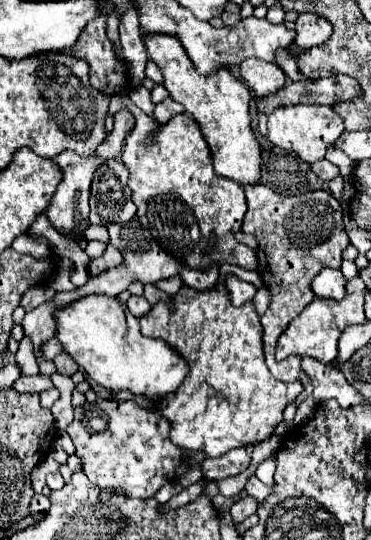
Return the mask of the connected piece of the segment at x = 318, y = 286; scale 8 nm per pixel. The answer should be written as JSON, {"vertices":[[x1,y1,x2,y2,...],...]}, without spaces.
{"vertices":[[321,269,321,273,313,279,313,295,321,299,343,299,345,295,345,277,339,269]]}

